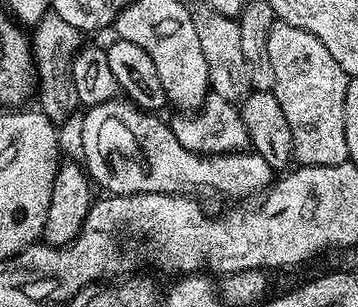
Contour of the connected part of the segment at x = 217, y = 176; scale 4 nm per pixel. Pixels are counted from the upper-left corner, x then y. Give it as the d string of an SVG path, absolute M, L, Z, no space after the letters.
M124 98L102 102L84 112L82 164L97 189L105 188L103 191L113 196L139 192L217 192L220 196L252 198L273 183L273 168L258 153L241 150L219 156L202 156L199 152L186 150L186 146L174 138L171 127L156 116L159 115Z

